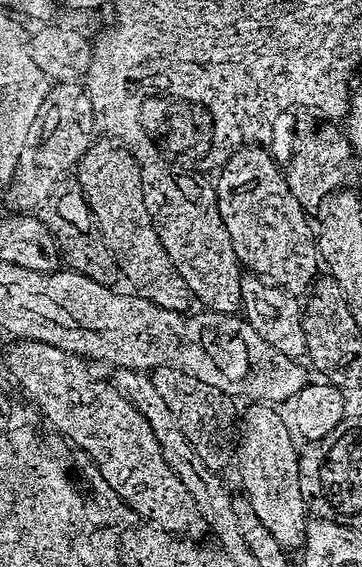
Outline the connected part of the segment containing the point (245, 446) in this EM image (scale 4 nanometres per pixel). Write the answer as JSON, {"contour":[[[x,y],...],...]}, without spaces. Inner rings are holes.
{"contour":[[[256,403],[251,406],[248,414],[242,417],[242,432],[238,437],[238,465],[240,461],[240,481],[244,484],[242,493],[248,497],[254,512],[262,519],[262,524],[287,551],[301,550],[307,533],[308,512],[302,499],[301,488],[298,486],[299,450],[294,445],[293,432],[271,404]]]}

